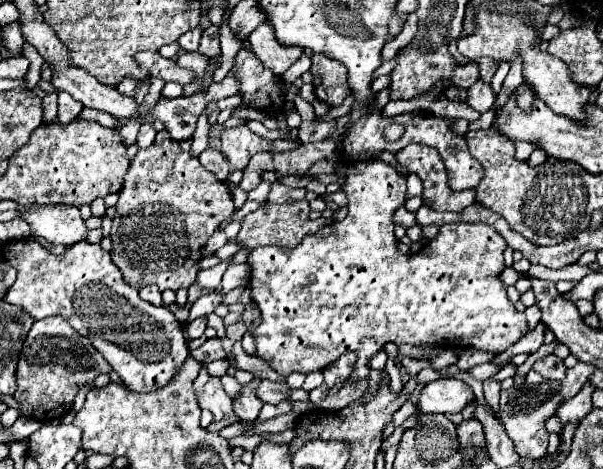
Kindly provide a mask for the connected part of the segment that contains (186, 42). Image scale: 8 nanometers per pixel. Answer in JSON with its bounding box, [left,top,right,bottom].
[179,27,201,51]

